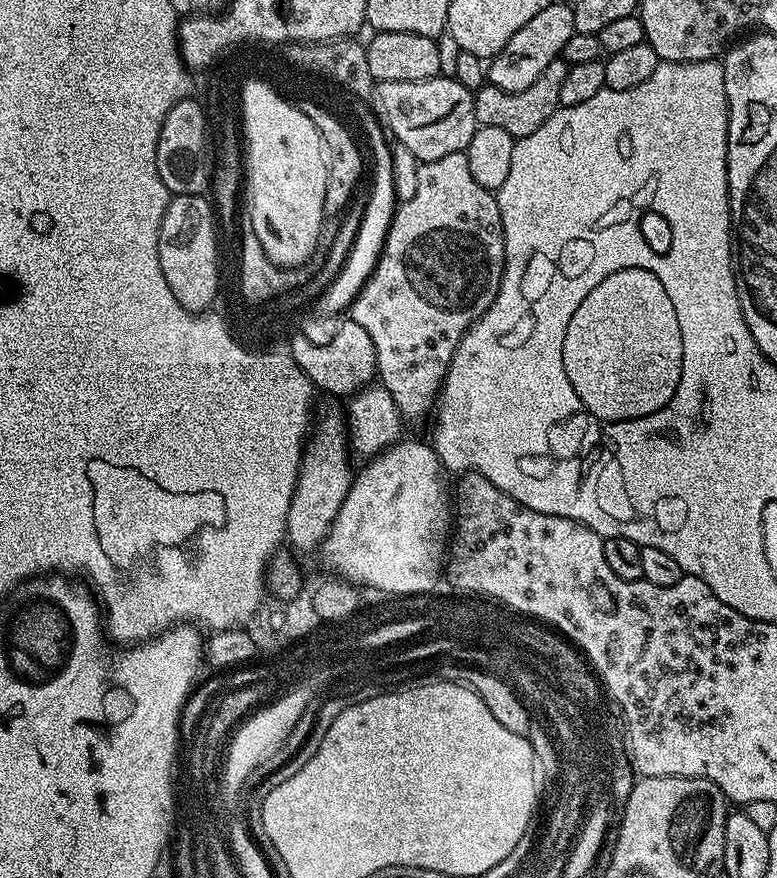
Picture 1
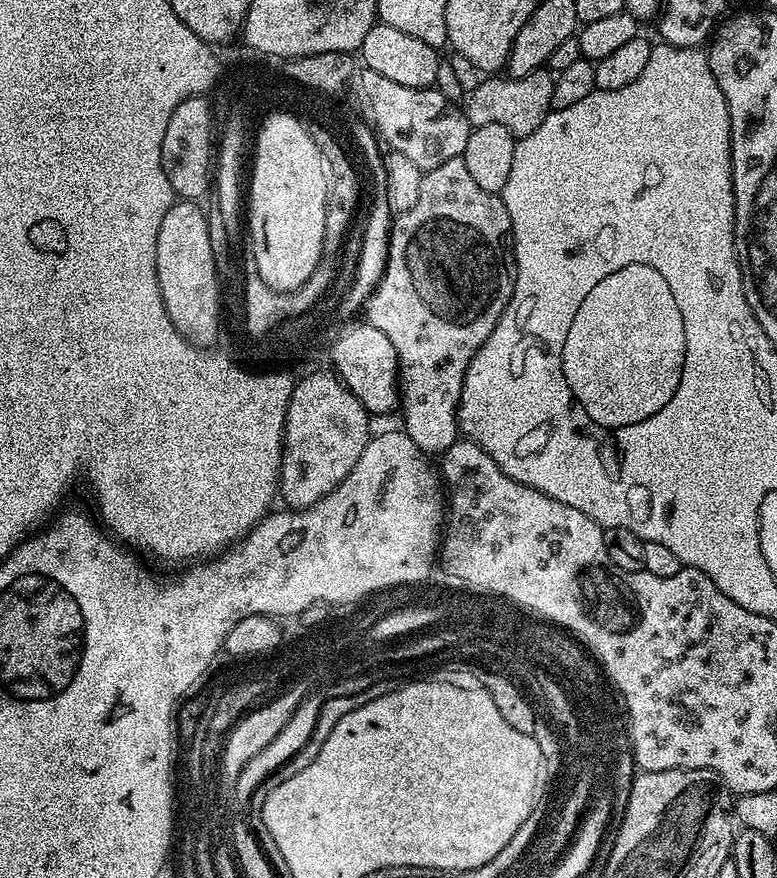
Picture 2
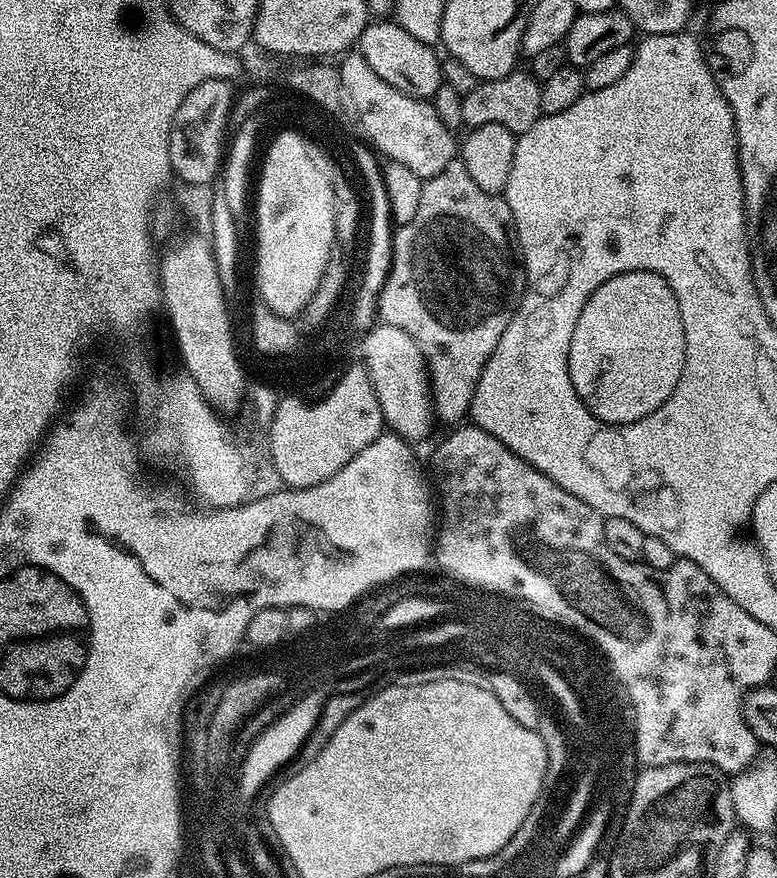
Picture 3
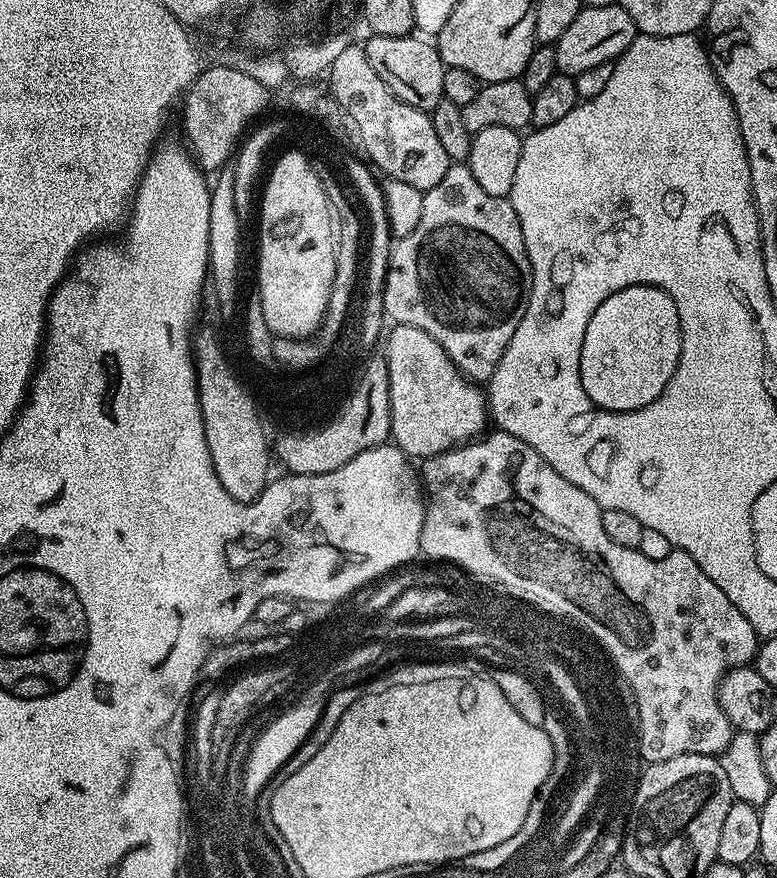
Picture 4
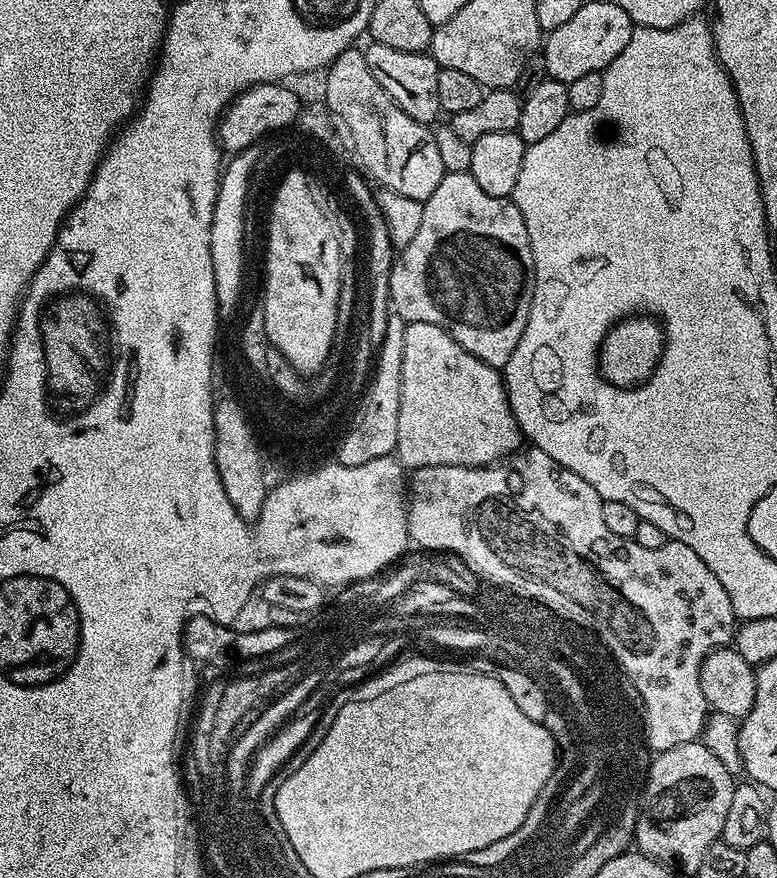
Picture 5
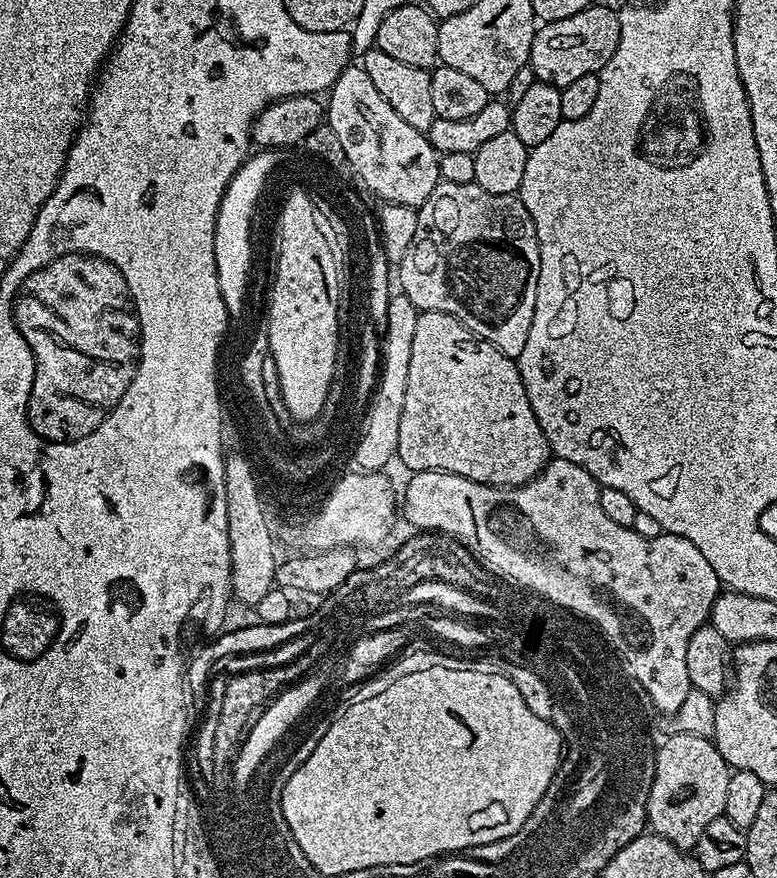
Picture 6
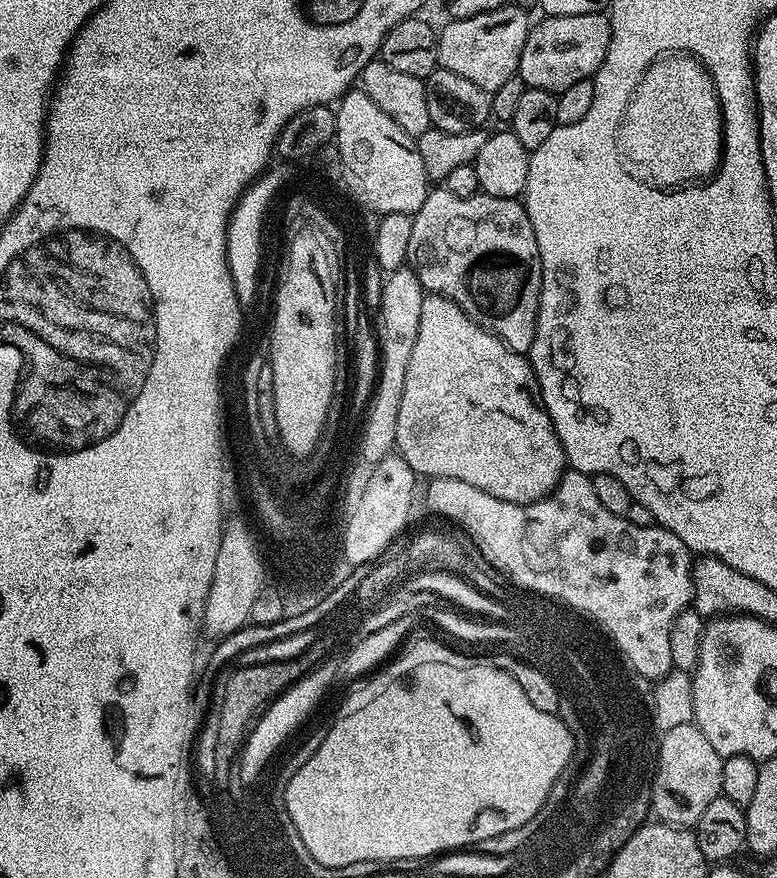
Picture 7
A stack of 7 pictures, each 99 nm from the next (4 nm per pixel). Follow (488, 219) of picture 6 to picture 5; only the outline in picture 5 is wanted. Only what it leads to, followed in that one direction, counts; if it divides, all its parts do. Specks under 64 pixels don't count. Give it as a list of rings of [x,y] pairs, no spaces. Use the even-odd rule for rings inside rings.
[[[445,172],[438,190],[424,201],[422,223],[410,246],[399,249],[389,274],[390,308],[405,322],[430,322],[449,332],[474,358],[492,368],[507,368],[510,354],[524,337],[530,306],[534,298],[534,254],[532,239],[526,234],[526,222],[515,199],[486,194],[471,172]]]

